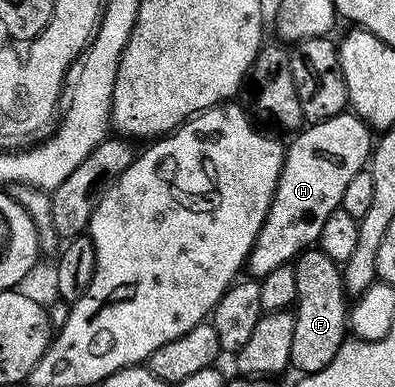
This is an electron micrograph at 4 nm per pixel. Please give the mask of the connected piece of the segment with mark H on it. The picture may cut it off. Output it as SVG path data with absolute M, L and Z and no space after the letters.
M349 110L340 113L336 118L328 118L319 124L303 127L291 140L294 141L285 149L286 157L282 163L282 173L266 221L244 265L245 271L254 278L272 274L272 270L290 264L311 246L317 245L320 230L324 230L324 221L337 208L341 208L344 189L347 188L351 178L356 178L356 174L360 174L367 167L372 151L372 129Z

